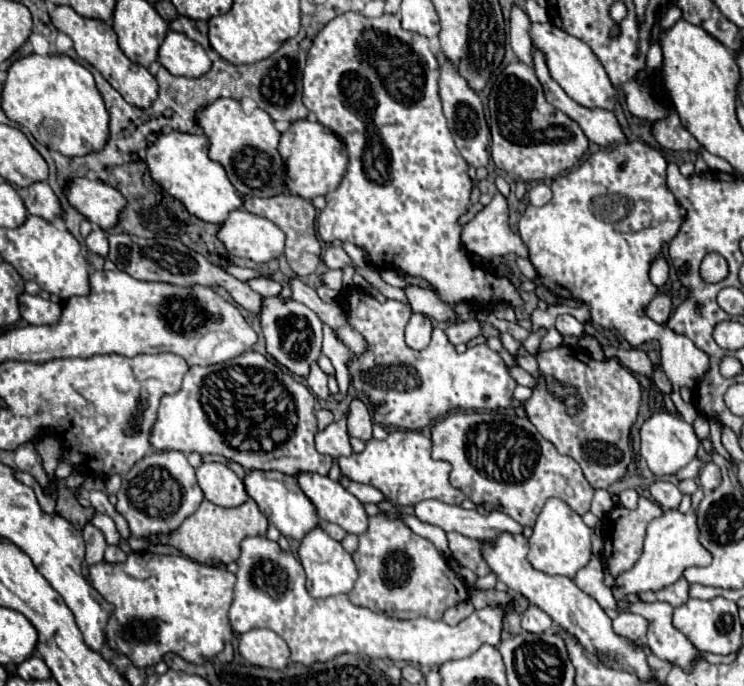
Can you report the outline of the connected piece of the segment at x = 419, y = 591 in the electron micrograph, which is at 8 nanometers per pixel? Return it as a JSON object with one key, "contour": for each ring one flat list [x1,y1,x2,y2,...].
{"contour":[[383,516,369,518,369,528,359,536,359,548,353,560,359,578,355,588,347,594,349,600,377,612,387,612,399,620,419,616,441,620,447,608,469,598,467,584,455,576,437,548,429,540,417,536,401,520,387,520]]}

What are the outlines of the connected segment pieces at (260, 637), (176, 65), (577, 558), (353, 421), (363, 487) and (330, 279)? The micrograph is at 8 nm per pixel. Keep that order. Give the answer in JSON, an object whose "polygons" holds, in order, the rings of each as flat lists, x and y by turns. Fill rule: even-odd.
{"polygons":[[[249,630,239,638,241,656,261,668,283,670,289,664,287,642,271,630]],[[169,30,161,48,159,62,175,76,199,78,211,70,211,58,205,48,193,40,189,40,181,32]],[[547,500,545,508,541,510,535,526,533,536,529,538,531,550,529,550,529,564,549,576,569,576,575,578,575,574,587,566,591,558,591,528,581,520,577,512,571,512,563,500]],[[359,398,351,400,351,414,349,414,349,434,367,442,371,440,371,414,369,414,369,408,365,402,361,402]],[[339,480,341,484,343,484,343,488,345,490,349,490,353,496,357,496,363,504,367,504,367,502,371,502,371,504,381,504,383,500,385,500,385,496,377,490,377,488,373,488,373,486,367,486,367,484,359,484,359,482,351,482,351,480]],[[331,270,327,274,323,274,323,284,335,290,341,290,341,280,343,280,343,272,339,270]]]}

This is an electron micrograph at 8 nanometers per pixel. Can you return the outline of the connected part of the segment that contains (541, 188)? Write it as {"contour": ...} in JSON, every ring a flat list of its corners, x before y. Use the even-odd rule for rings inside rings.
{"contour":[[539,182,539,184,535,184,535,186,529,188,529,204,543,206,549,200,551,200,551,188,549,188,549,184]]}

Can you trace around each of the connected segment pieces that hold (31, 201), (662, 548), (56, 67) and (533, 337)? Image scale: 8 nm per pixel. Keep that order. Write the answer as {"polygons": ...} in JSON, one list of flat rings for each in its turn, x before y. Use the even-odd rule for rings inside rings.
{"polygons":[[[39,182,39,184,31,184,27,188,29,198,25,200,25,206,29,210,29,214,45,218,45,220,57,220,63,218,63,206,61,200,55,196,55,192,49,188,49,184]],[[665,510,661,518,655,518,647,528,647,538,643,546,641,558,635,562,633,568,625,570,615,578,611,592,617,600,639,594,639,592,657,592,665,586,671,586,683,576,683,570,689,566,707,566,711,564,711,554,699,544,697,540,697,524,695,512,681,514,679,510]],[[31,54,13,62,3,86,3,110,11,120,25,126,39,144,63,156,99,152,109,140,109,112,93,74,69,56]],[[539,328,537,332,532,332,529,337,522,342,525,350,531,355,536,355,540,345,541,338,547,330,545,328]]]}

